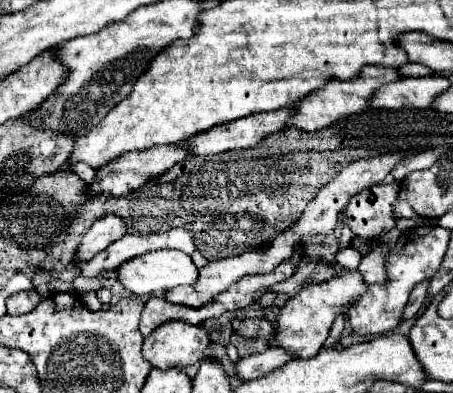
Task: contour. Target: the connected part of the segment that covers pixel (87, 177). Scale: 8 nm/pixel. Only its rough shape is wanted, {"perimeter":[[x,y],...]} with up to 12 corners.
{"perimeter":[[72,164],[70,170],[86,184],[94,180],[94,168],[88,164]]}

